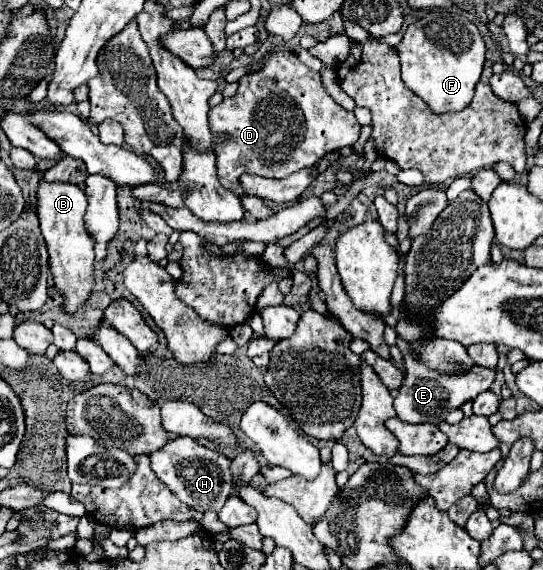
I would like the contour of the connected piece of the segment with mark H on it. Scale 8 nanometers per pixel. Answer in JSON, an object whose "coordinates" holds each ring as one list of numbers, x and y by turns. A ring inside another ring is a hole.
{"coordinates":[[179,436,167,442,161,450,153,452,151,468,155,476,171,488,171,492,185,502,187,506,201,510,201,512,219,512,221,506,227,502,233,490,233,476,231,476,231,460,217,450,201,446,197,440,189,436]]}

